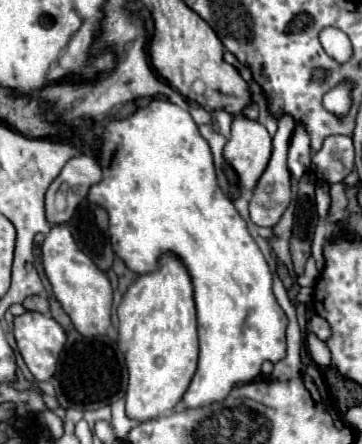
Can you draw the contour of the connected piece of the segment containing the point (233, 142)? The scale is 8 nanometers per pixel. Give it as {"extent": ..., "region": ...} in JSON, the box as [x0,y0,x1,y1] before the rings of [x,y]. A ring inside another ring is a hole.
{"extent":[224,114,272,192],"region":[[[242,114],[234,116],[232,138],[224,146],[224,160],[230,162],[230,166],[236,170],[238,180],[240,180],[240,186],[244,190],[250,190],[252,192],[256,188],[256,182],[260,180],[260,174],[266,170],[270,156],[272,156],[272,138],[268,136],[266,128],[262,124],[258,124],[258,122],[246,120]]]}

